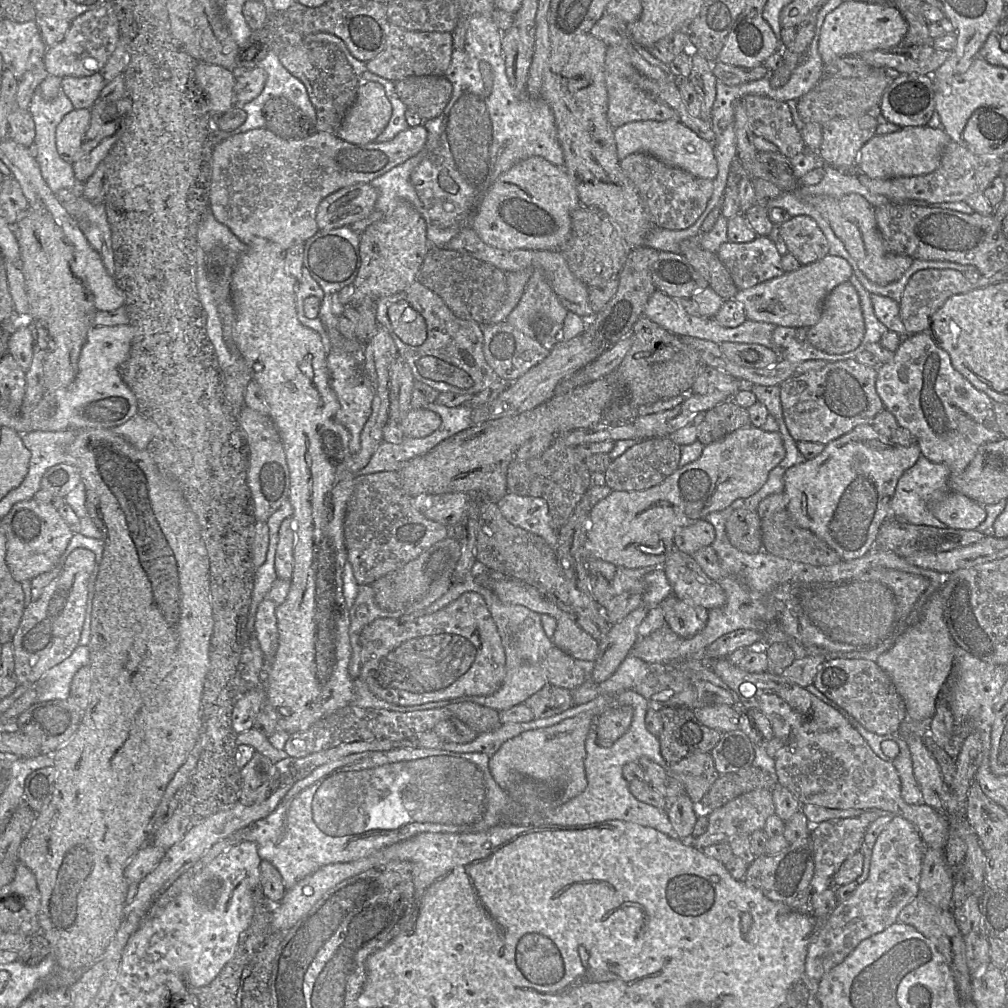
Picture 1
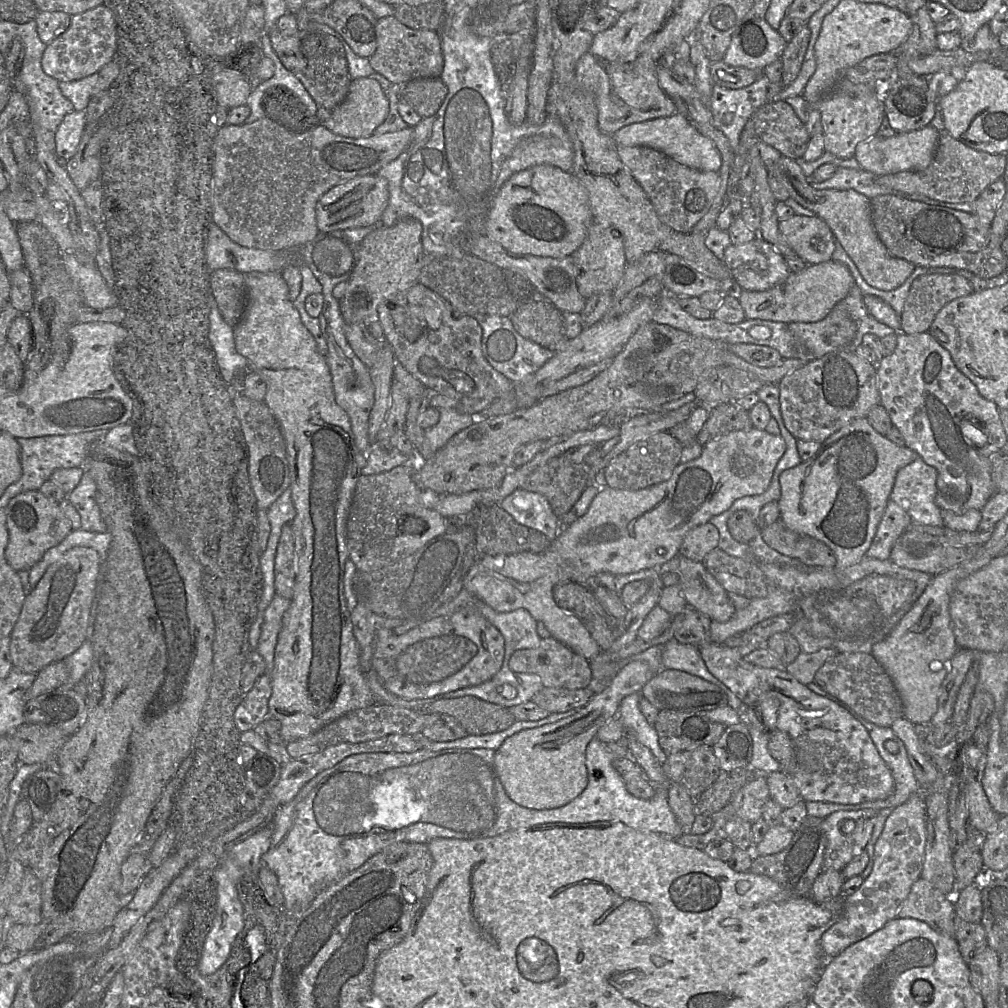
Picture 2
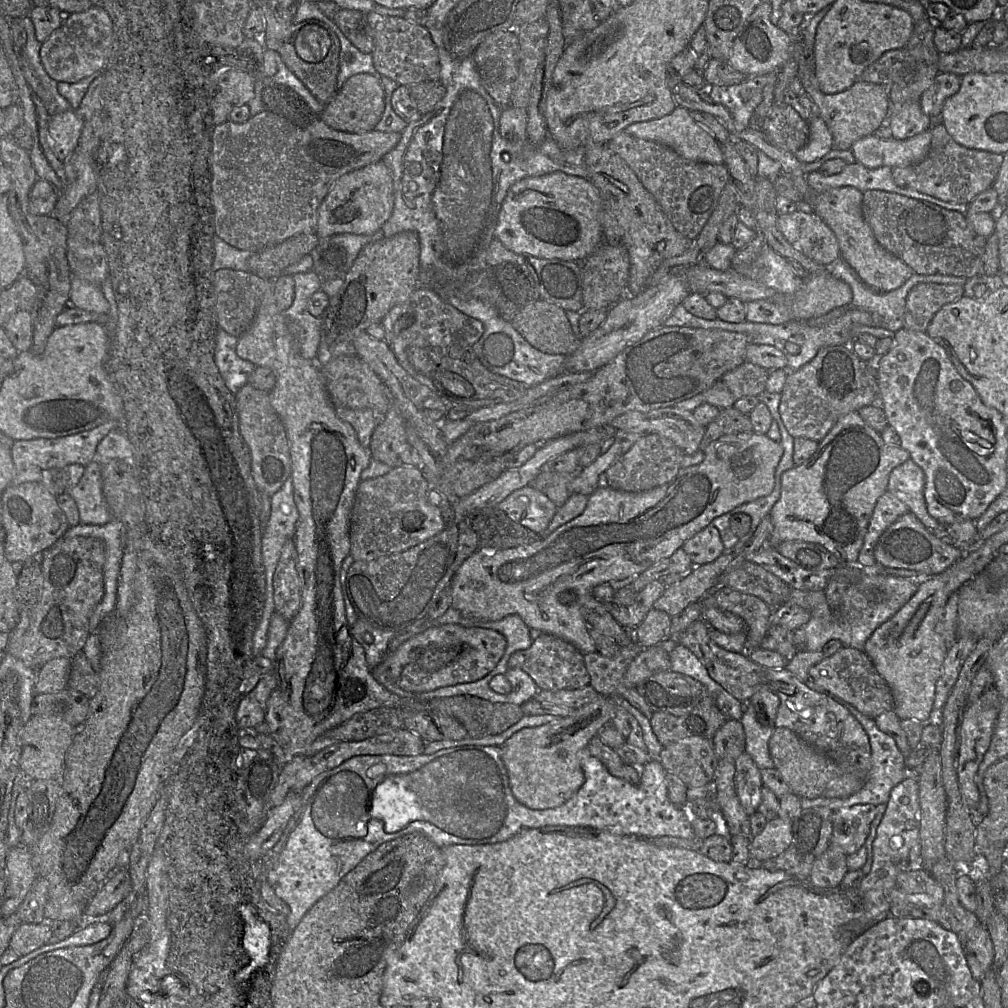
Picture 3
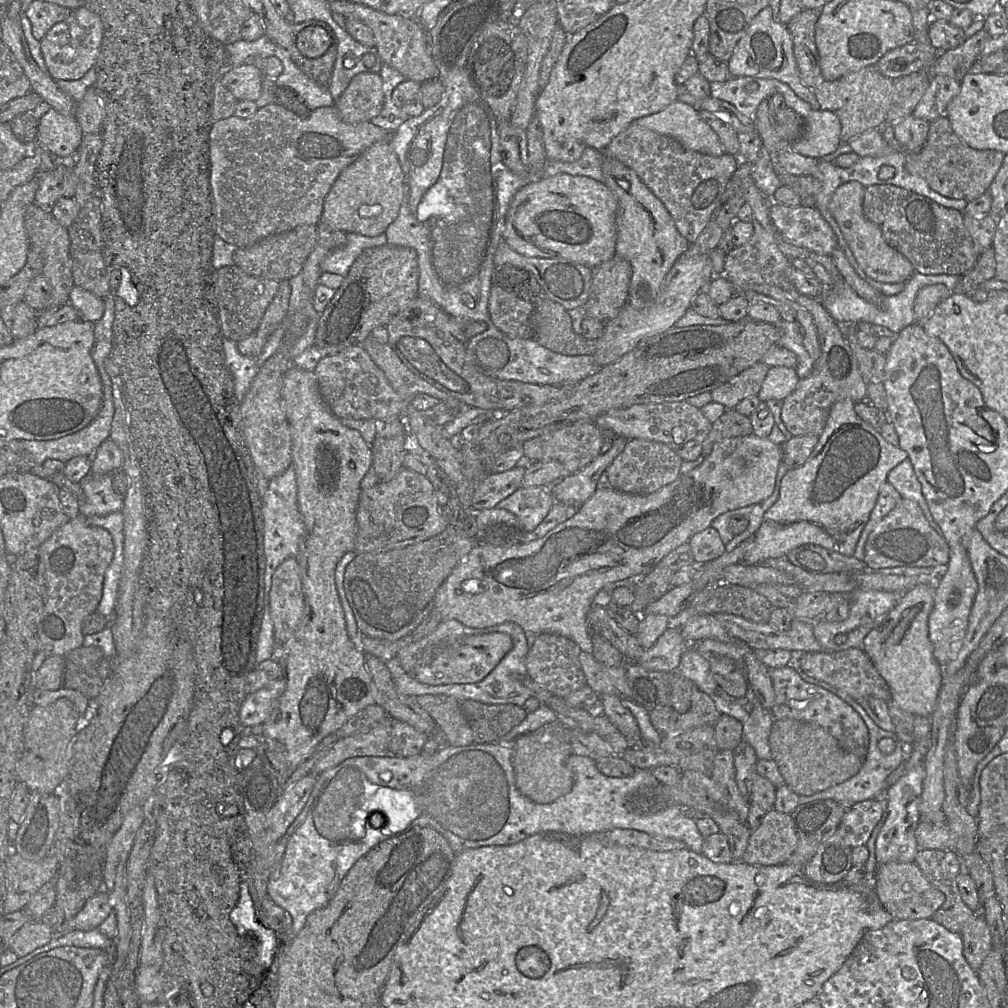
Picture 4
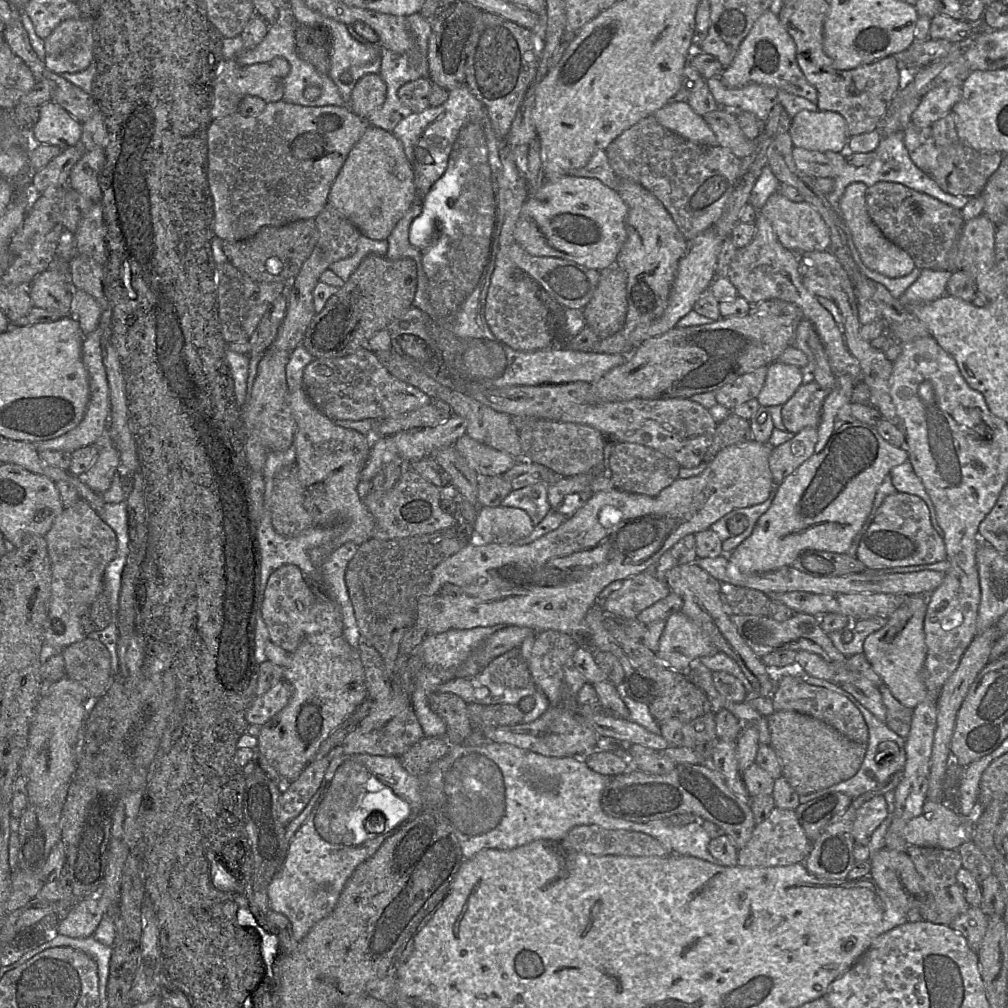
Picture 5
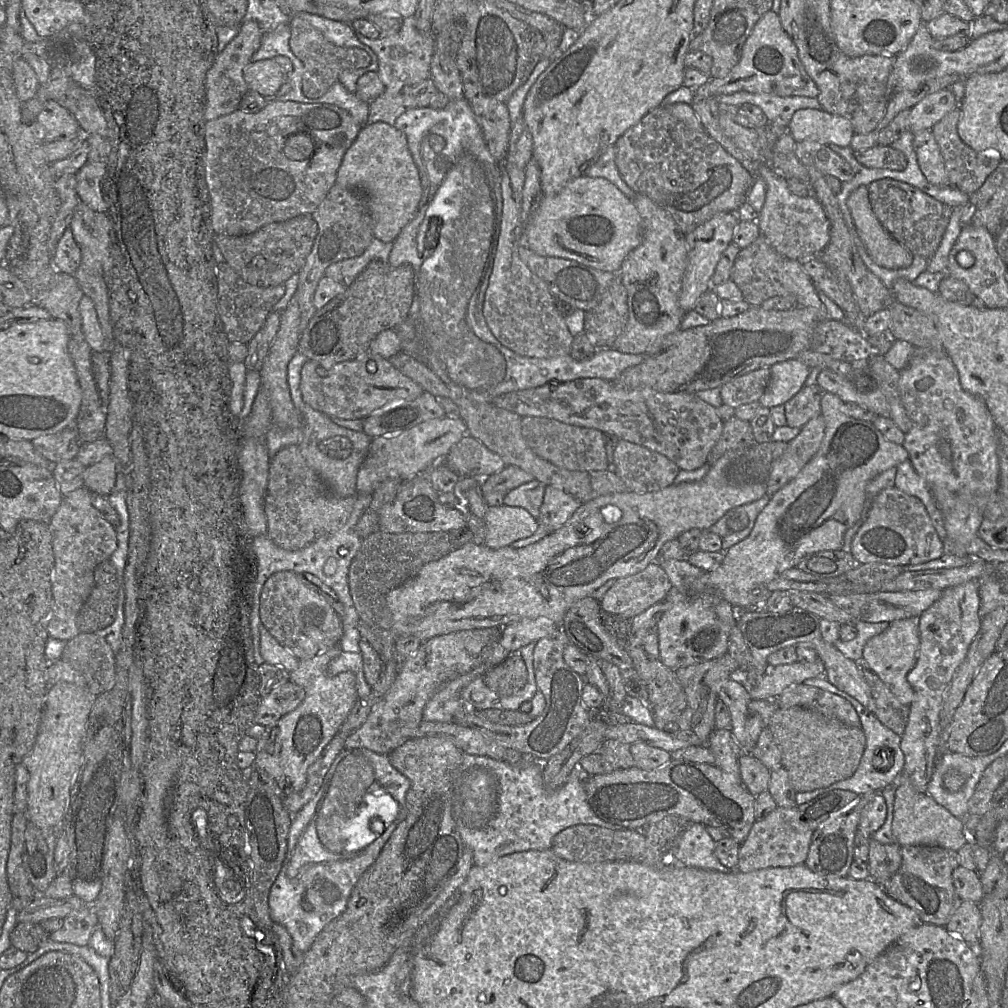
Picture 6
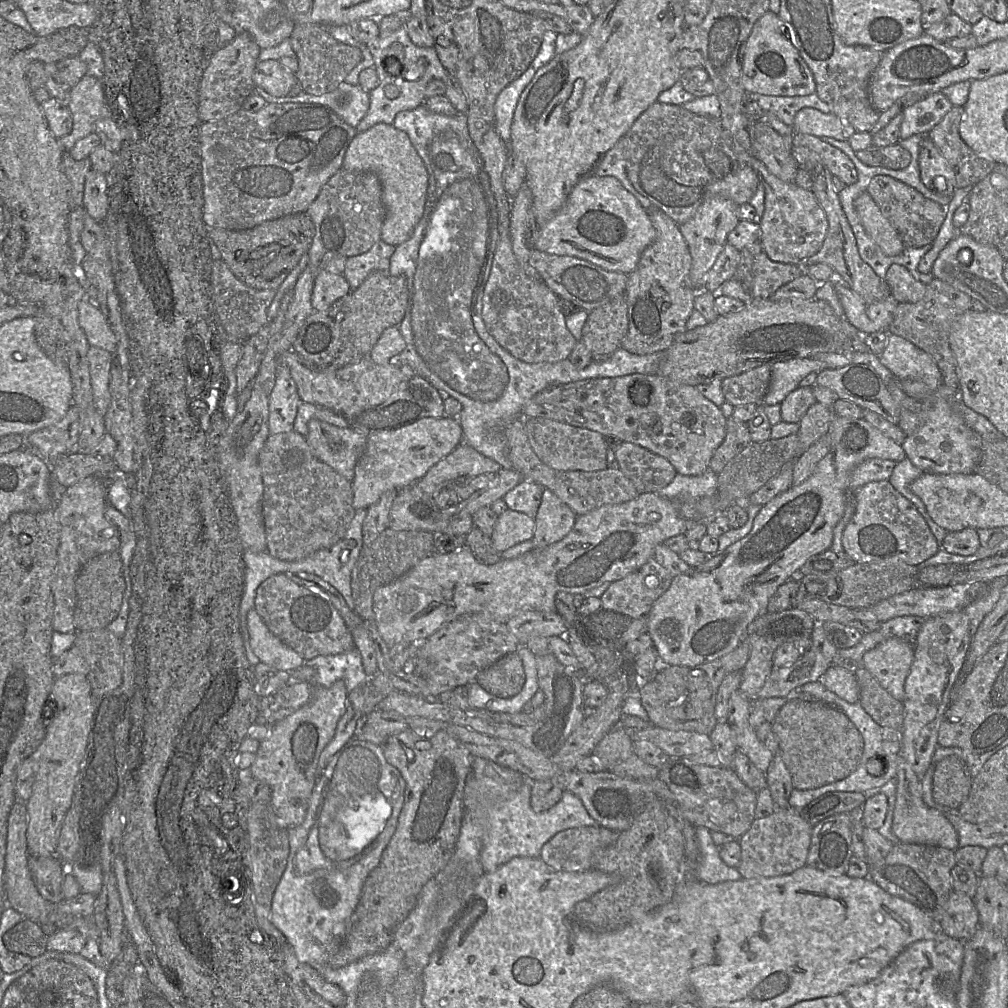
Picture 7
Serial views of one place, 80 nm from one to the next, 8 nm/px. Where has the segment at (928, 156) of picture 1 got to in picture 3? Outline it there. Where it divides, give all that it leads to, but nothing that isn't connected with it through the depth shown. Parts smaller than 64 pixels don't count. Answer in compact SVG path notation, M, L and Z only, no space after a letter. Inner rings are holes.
M931 128L911 138L883 139L875 134L857 140L851 151L857 162L869 169L906 167L924 160L931 144Z

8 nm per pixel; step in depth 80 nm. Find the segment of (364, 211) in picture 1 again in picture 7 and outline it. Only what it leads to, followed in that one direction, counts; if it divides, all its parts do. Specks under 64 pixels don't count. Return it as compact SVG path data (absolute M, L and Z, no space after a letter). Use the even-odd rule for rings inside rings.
M385 123L358 132L347 148L342 168L348 171L369 171L377 175L385 207L381 240L393 246L407 241L423 217L429 185L426 167L409 136L394 125Z

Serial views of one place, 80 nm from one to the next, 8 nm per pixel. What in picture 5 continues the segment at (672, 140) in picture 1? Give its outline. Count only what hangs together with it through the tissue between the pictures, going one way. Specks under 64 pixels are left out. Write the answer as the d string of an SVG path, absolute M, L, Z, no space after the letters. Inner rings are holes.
M687 101L669 102L653 116L661 126L691 142L708 146L719 145L710 126Z

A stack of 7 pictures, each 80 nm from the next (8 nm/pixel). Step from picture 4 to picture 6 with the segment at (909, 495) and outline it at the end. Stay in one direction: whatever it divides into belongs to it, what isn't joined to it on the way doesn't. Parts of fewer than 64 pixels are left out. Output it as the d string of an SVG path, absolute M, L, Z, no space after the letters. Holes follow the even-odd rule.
M909 459L896 467L894 487L904 493L917 497L925 506L938 536L944 540L947 536L941 510L930 491L927 482L914 470Z

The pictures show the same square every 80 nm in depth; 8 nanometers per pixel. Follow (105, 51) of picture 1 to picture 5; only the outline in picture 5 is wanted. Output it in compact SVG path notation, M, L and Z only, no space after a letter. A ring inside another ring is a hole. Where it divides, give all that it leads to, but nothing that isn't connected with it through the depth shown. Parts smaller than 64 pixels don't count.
M80 17L68 19L59 24L44 40L46 68L53 73L75 73L85 70L94 59L94 25L90 19Z

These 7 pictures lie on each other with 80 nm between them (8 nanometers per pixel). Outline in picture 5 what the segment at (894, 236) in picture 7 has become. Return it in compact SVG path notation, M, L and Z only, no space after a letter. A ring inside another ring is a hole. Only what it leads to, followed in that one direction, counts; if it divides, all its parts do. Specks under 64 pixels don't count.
M863 182L851 183L846 187L840 199L842 217L851 232L854 245L863 264L870 270L888 278L900 278L906 276L916 267L916 265L910 255L888 240L878 226L871 220L866 204L867 188L868 186Z

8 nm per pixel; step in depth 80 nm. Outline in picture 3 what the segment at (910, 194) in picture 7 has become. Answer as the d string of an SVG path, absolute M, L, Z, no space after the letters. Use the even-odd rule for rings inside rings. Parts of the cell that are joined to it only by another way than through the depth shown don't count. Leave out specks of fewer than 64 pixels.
M883 190L863 192L862 211L877 241L909 265L914 273L967 279L984 275L987 239L975 231L965 214Z

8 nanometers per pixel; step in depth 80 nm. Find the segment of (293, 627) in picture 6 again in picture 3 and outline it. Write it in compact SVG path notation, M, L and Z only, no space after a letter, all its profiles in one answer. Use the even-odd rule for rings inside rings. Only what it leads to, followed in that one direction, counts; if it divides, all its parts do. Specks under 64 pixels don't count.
M294 538L287 540L273 576L274 609L291 621L301 606L300 579Z

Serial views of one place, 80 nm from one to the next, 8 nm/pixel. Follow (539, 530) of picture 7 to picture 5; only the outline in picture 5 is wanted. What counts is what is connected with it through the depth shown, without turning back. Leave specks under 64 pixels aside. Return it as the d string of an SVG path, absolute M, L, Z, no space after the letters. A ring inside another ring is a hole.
M593 472L578 474L571 477L564 477L556 483L548 484L547 498L551 510L562 514L566 518L572 517L595 494L591 489L591 483L595 475L598 474L594 474Z

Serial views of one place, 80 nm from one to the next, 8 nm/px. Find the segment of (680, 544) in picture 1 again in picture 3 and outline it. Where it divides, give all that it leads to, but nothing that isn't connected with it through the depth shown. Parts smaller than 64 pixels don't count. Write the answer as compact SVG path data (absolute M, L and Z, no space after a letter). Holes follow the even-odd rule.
M712 524L688 539L682 549L690 558L693 566L710 563L724 552L719 531Z

